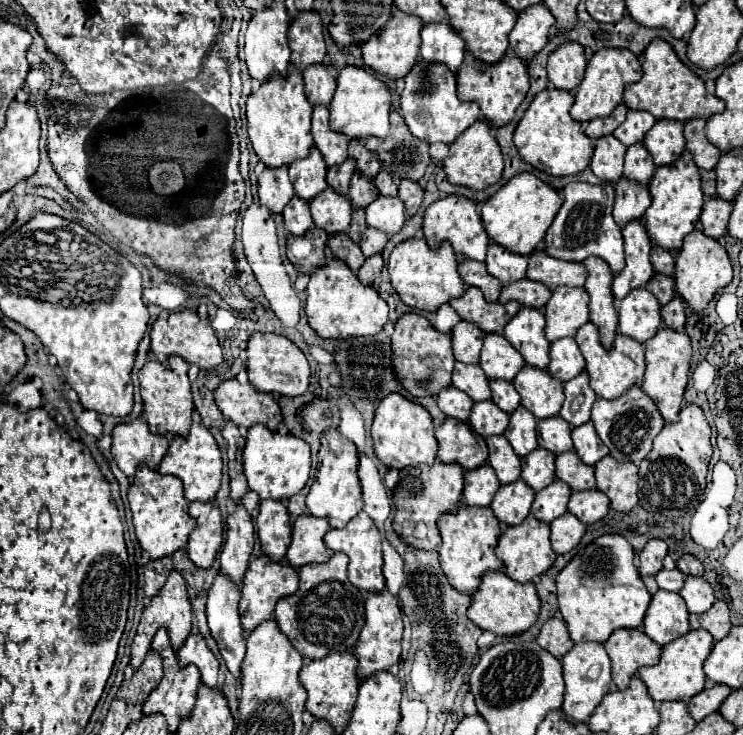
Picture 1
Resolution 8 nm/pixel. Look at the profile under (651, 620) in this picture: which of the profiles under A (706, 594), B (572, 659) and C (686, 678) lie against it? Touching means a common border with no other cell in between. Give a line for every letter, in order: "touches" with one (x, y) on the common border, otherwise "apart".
A: touches (684, 602)
B: apart
C: touches (676, 638)

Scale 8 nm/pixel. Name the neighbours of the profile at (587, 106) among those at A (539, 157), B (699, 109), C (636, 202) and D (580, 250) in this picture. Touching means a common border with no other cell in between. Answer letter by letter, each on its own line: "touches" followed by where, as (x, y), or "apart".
A: touches (570, 110)
B: touches (632, 82)
C: apart
D: apart

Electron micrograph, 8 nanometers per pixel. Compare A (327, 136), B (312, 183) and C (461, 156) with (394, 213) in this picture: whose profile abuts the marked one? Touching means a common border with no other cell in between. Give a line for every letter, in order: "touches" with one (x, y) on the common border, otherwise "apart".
A: apart
B: apart
C: apart

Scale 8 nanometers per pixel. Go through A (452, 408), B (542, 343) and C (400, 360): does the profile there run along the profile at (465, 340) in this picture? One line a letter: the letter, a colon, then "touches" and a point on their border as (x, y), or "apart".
A: apart
B: apart
C: touches (452, 347)

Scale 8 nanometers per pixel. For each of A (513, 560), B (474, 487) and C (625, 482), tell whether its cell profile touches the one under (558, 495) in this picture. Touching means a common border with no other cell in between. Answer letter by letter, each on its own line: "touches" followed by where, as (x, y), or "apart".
A: touches (539, 519)
B: apart
C: apart

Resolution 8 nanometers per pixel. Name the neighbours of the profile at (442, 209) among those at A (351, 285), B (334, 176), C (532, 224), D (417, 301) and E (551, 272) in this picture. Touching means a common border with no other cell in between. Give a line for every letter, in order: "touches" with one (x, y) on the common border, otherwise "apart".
A: apart
B: apart
C: touches (482, 223)
D: touches (439, 243)
E: apart

